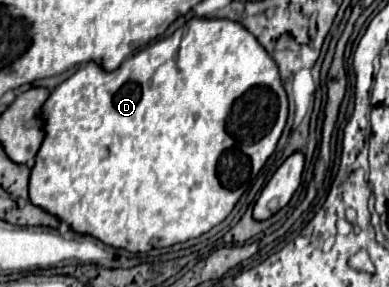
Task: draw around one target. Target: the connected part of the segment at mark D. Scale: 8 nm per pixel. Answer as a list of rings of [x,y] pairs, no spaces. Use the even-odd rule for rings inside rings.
[[[192,18],[172,36],[158,40],[128,60],[114,72],[102,70],[98,64],[88,62],[58,88],[54,88],[48,100],[42,104],[42,122],[44,122],[44,142],[36,154],[34,168],[30,172],[30,200],[34,206],[40,206],[44,212],[56,216],[58,220],[70,224],[78,234],[90,234],[100,242],[124,248],[128,252],[148,252],[152,248],[168,248],[176,242],[186,242],[198,238],[218,226],[234,208],[238,198],[250,186],[252,178],[260,172],[264,162],[276,148],[276,142],[284,130],[288,118],[288,100],[286,90],[280,82],[276,62],[268,58],[268,52],[234,20],[210,20],[210,18]]]

